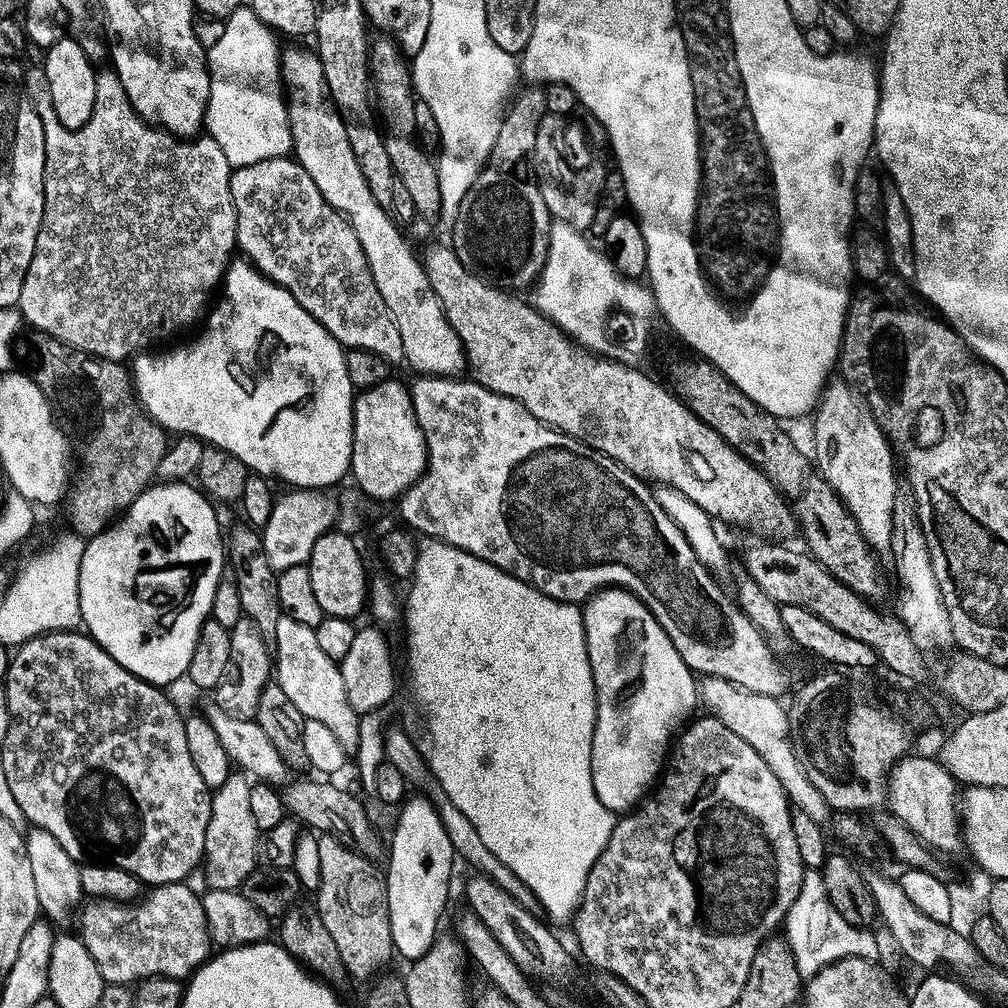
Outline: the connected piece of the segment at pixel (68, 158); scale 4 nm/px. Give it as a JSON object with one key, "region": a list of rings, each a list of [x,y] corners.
{"region":[[[43,67],[28,68],[26,72],[28,93],[32,99],[34,110],[38,110],[38,118],[42,118],[42,126],[46,130],[46,174],[44,175],[44,221],[42,230],[38,234],[38,246],[34,254],[34,262],[30,262],[30,274],[26,274],[26,286],[22,286],[22,298],[18,309],[23,319],[41,336],[49,336],[66,346],[97,360],[114,360],[128,362],[137,354],[149,351],[151,344],[159,340],[168,340],[187,328],[205,319],[210,305],[213,303],[212,295],[217,295],[218,289],[223,285],[228,274],[228,268],[234,262],[238,252],[236,239],[238,238],[238,210],[234,206],[232,193],[233,168],[226,162],[226,154],[222,154],[222,146],[214,142],[214,138],[207,134],[199,138],[177,138],[171,132],[164,131],[159,126],[153,126],[143,120],[134,110],[126,90],[122,86],[115,71],[101,71],[96,78],[96,101],[94,114],[86,126],[78,130],[70,130],[58,122],[58,114],[54,110],[54,102],[50,94],[50,82],[46,78]]]}

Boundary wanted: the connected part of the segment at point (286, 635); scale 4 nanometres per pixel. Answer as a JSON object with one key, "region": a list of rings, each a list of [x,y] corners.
{"region":[[[285,616],[278,624],[276,682],[305,720],[322,722],[333,731],[344,750],[350,754],[357,753],[362,718],[350,706],[341,667],[324,653],[315,629]]]}

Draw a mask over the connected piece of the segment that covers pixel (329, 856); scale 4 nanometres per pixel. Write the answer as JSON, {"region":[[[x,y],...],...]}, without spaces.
{"region":[[[321,835],[318,839],[318,854],[322,857],[322,878],[318,895],[320,904],[318,911],[322,922],[326,922],[326,930],[330,930],[334,943],[338,946],[338,954],[342,954],[342,962],[348,967],[349,977],[354,981],[371,982],[385,971],[392,956],[397,955],[390,926],[390,902],[388,901],[388,881],[383,871],[363,854],[348,849],[338,838]]]}

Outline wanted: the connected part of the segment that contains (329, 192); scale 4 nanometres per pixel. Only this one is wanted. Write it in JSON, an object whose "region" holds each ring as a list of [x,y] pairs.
{"region":[[[292,48],[282,56],[282,84],[286,89],[286,103],[288,105],[288,123],[292,126],[292,147],[295,159],[304,167],[306,174],[314,178],[314,186],[322,190],[329,206],[340,212],[347,220],[352,222],[354,234],[362,242],[366,260],[374,274],[374,280],[386,306],[395,320],[398,330],[402,334],[404,343],[404,360],[414,371],[424,376],[443,376],[456,378],[460,371],[468,368],[468,353],[464,350],[463,342],[458,334],[448,325],[446,314],[442,310],[442,302],[438,294],[430,286],[428,275],[419,255],[412,253],[406,237],[400,233],[400,228],[391,220],[389,209],[378,206],[378,198],[370,194],[370,186],[366,186],[366,178],[362,175],[362,166],[358,166],[358,158],[350,146],[350,134],[346,134],[344,119],[332,103],[332,95],[328,92],[328,83],[324,67],[319,55],[315,51],[303,52],[300,48]]]}

